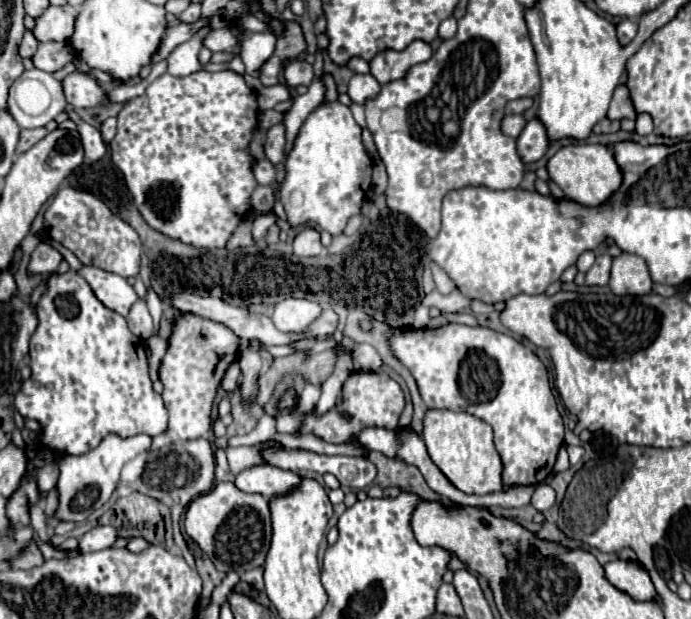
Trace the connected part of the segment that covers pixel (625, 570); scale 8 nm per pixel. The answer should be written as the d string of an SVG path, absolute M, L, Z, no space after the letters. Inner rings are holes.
M615 559L605 565L605 575L617 589L629 593L635 601L659 599L647 571L637 561Z

